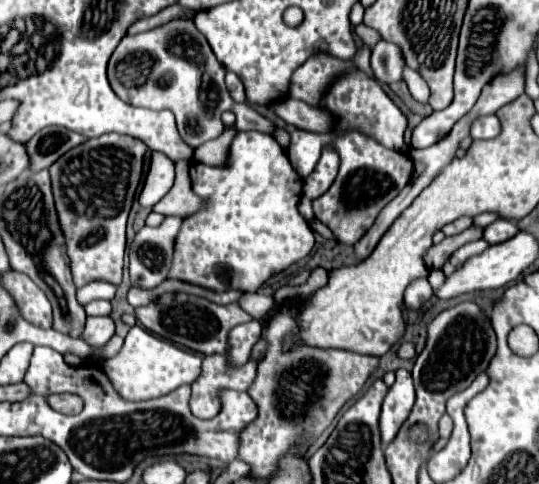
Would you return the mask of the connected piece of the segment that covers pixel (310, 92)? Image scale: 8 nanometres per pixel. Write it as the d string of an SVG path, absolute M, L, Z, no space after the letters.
M364 46L354 56L354 62L344 62L326 54L314 54L306 64L302 64L290 84L290 96L296 100L304 100L310 106L318 106L326 88L344 72L350 68L360 68L368 76L372 76L370 70L370 50Z

